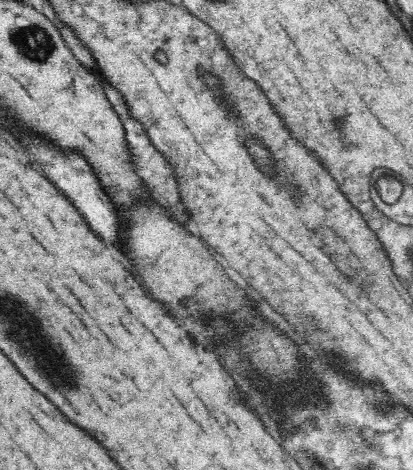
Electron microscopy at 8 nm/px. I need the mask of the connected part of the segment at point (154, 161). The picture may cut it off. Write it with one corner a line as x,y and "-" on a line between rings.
102,80
102,86
104,86
104,92
106,92
108,100
112,102
114,110
120,114
120,120
122,120
122,124
124,124
126,142
128,142
128,146
132,146
132,148
128,148
128,154
130,154
132,160
136,160
134,170
136,170
136,172
140,174
140,178
148,184
150,190
156,190
154,196
156,196
160,202
164,200
164,204
176,204
176,202
178,202
178,186
176,186
176,172
174,172
174,166
164,158
164,154
158,154
158,150
152,148
152,140
146,136
144,126
142,126
136,118
132,118
132,116
128,114
128,106
126,106
126,102
124,102
124,96
122,96
118,90
114,90
114,86
110,86
110,84
104,82
104,80

